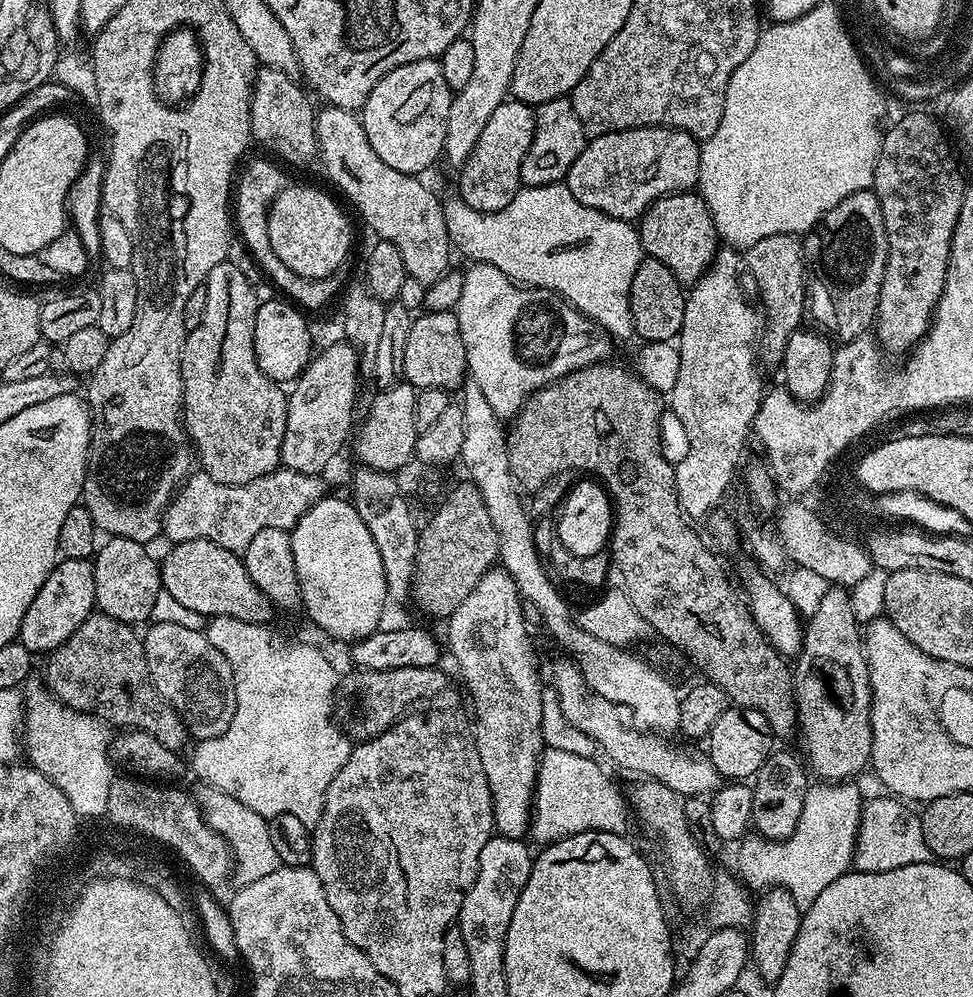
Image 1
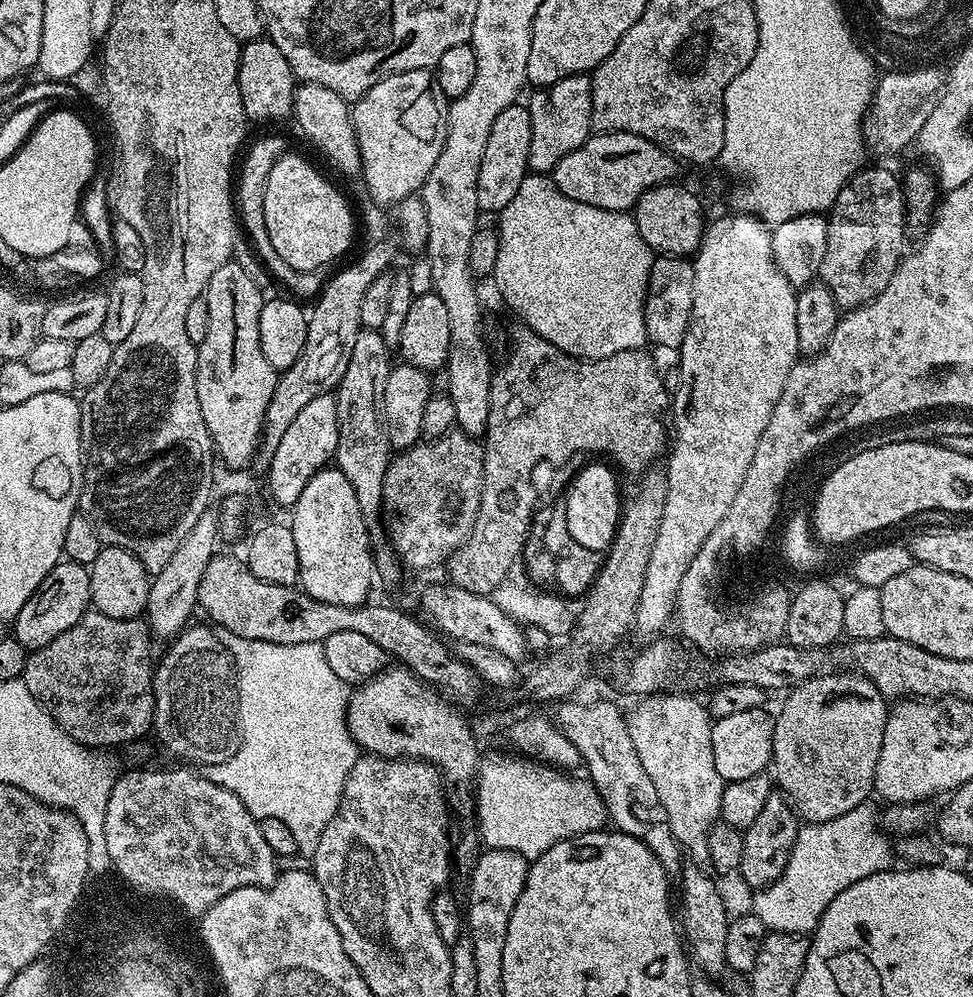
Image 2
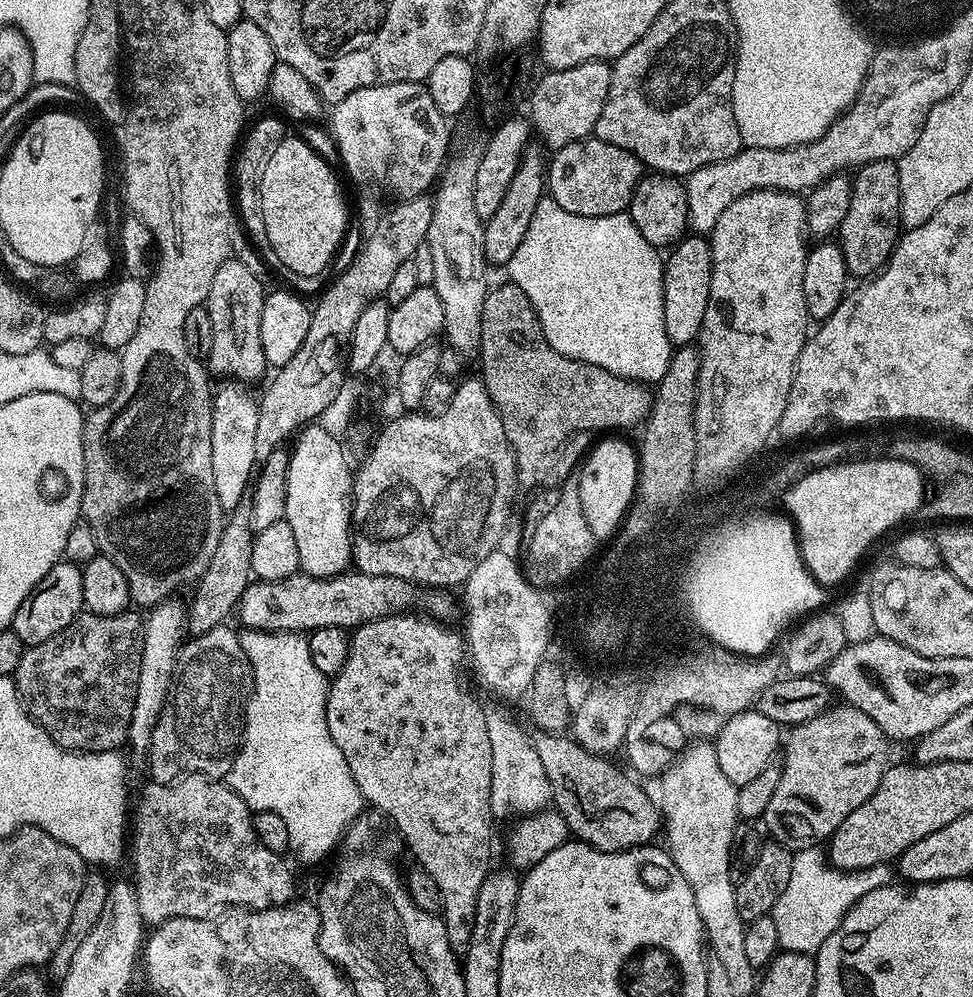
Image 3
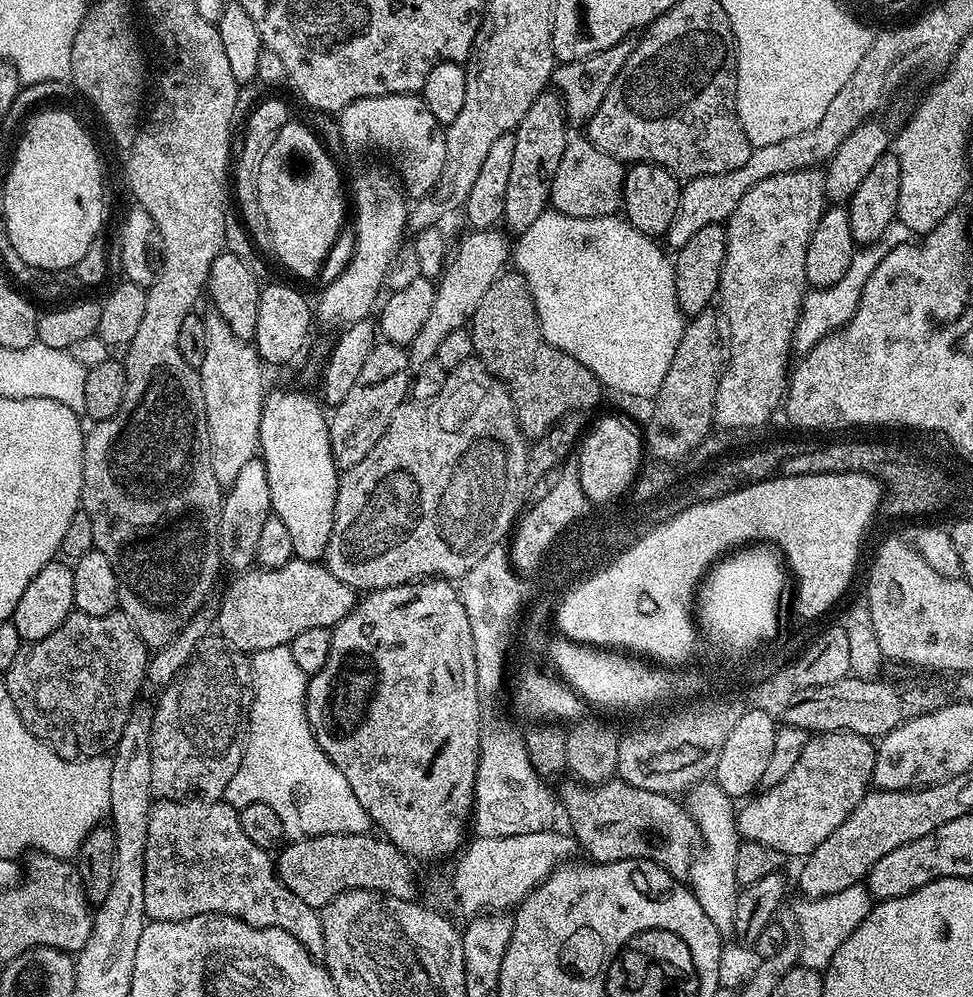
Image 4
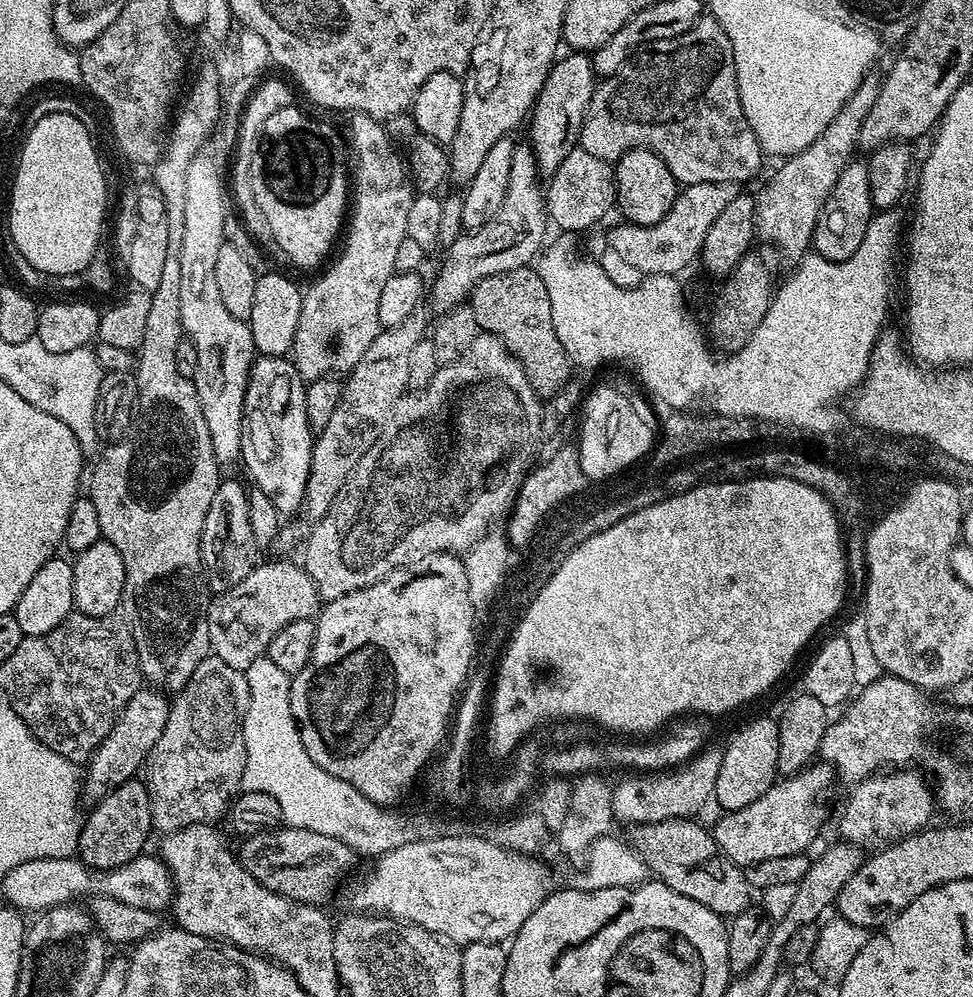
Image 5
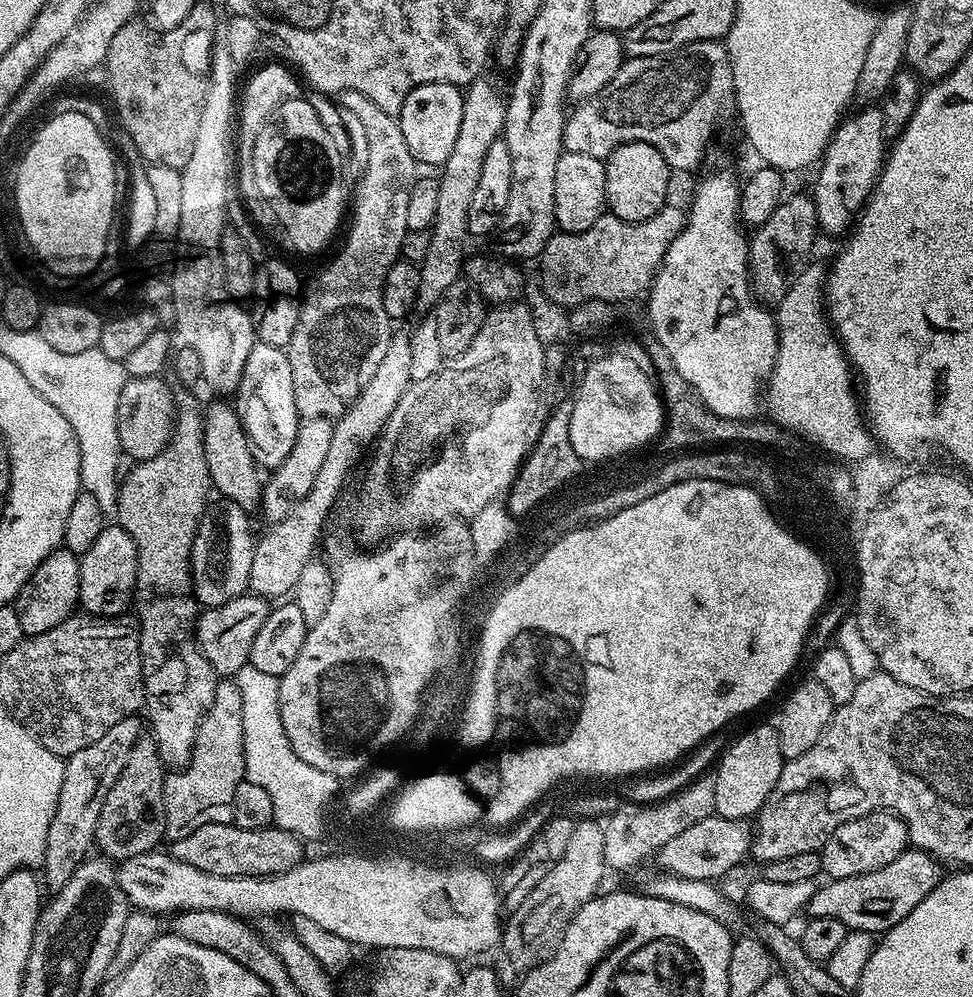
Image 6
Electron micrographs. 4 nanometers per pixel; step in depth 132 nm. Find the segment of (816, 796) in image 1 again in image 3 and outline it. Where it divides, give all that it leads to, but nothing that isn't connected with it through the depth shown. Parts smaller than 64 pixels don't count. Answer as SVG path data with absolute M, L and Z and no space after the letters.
M819 847L801 848L793 855L790 866L790 882L782 890L782 898L772 907L770 913L775 929L778 930L778 942L785 952L807 952L814 954L838 930L840 919L850 911L870 890L893 883L892 864L879 864L873 868L858 868L844 872L830 862L829 857Z

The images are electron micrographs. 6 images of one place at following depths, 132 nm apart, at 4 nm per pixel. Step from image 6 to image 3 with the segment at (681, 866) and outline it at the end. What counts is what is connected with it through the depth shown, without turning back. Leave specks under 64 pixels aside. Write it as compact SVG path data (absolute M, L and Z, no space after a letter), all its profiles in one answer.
M843 702L829 706L823 712L795 725L792 732L787 733L782 744L782 767L778 778L778 790L774 790L774 798L770 798L770 806L766 806L766 814L762 824L768 827L768 832L773 841L784 845L789 850L801 848L815 848L823 845L846 822L849 814L854 814L870 794L874 794L883 774L890 765L888 759L888 737L878 730L878 726L862 710Z

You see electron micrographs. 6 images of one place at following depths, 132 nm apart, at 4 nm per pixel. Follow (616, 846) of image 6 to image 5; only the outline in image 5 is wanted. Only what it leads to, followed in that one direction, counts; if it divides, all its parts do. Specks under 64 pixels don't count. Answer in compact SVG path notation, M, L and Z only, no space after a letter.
M708 746L703 751L697 753L689 762L681 764L669 771L658 771L651 774L628 774L625 780L615 781L612 784L612 819L620 820L627 826L638 824L657 824L667 820L686 820L695 817L695 812L700 812L704 808L707 800L711 801L716 795L716 783L718 782L718 770L722 768L722 758L724 757L723 747Z

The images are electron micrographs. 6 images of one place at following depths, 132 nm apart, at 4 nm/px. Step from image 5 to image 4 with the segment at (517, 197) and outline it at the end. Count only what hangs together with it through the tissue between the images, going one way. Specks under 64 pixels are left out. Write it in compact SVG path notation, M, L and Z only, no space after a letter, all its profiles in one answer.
M472 230L467 234L469 236L457 246L453 256L451 253L439 280L435 281L434 307L431 308L430 314L426 317L422 330L418 330L414 342L406 345L408 362L413 369L426 366L426 362L436 359L438 345L452 331L465 327L471 321L478 302L482 302L482 294L486 294L486 290L490 290L490 286L494 286L496 279L504 275L509 267L510 240L508 244L507 238L509 239L509 237L503 231Z

